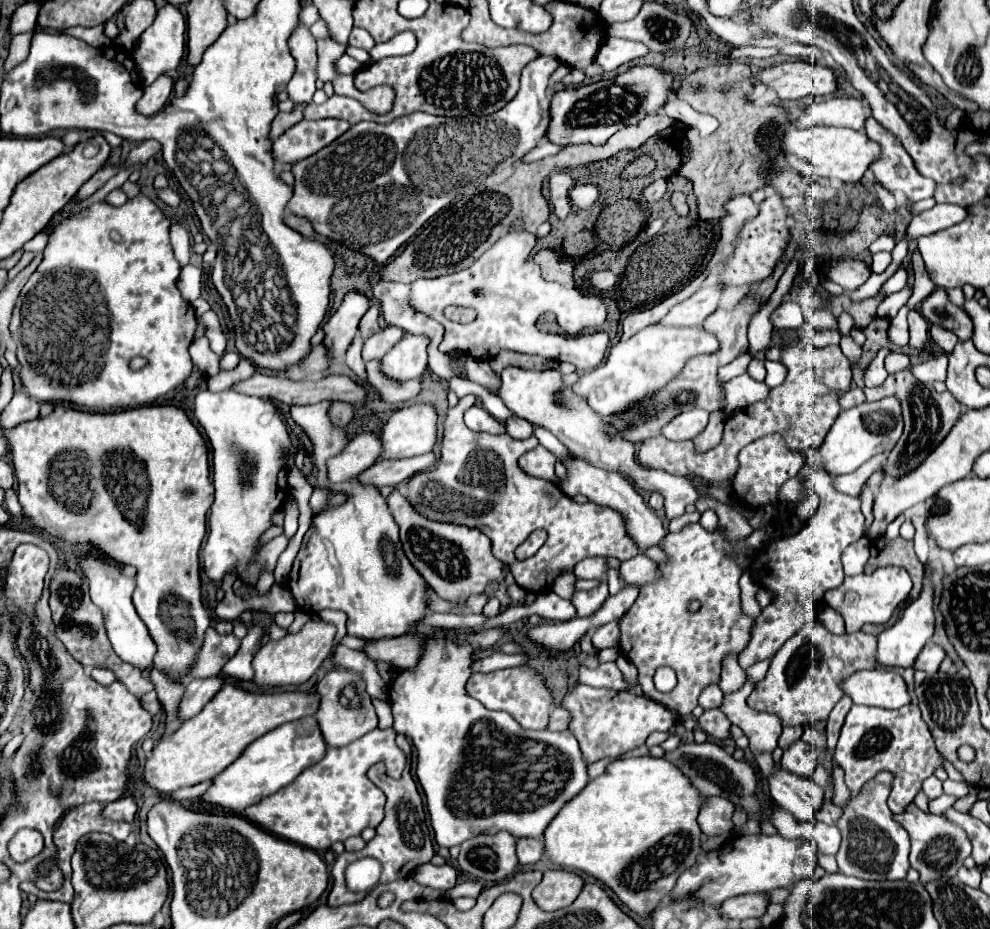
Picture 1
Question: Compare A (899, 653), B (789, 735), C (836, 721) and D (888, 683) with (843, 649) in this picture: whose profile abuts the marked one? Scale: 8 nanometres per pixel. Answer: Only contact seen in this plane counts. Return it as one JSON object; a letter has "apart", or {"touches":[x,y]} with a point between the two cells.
{"A":{"touches":[875,652]},"B":{"touches":[791,725]},"C":{"touches":[833,707]},"D":{"touches":[850,675]}}

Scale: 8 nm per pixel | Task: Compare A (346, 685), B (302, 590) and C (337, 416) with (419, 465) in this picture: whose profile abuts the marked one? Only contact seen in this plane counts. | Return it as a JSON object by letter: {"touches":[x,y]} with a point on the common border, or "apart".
{"A":"apart","B":{"touches":[367,484]},"C":"apart"}

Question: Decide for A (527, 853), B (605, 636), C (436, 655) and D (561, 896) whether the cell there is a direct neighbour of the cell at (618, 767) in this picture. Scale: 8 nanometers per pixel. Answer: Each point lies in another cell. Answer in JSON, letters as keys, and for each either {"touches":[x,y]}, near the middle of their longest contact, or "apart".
{"A":{"touches":[544,849]},"B":"apart","C":{"touches":[563,807]},"D":{"touches":[566,868]}}

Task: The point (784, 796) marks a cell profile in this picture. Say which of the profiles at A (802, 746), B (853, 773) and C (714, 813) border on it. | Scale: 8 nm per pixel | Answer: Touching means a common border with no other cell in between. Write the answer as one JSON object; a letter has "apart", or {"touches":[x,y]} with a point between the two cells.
{"A":{"touches":[793,772]},"B":"apart","C":"apart"}

